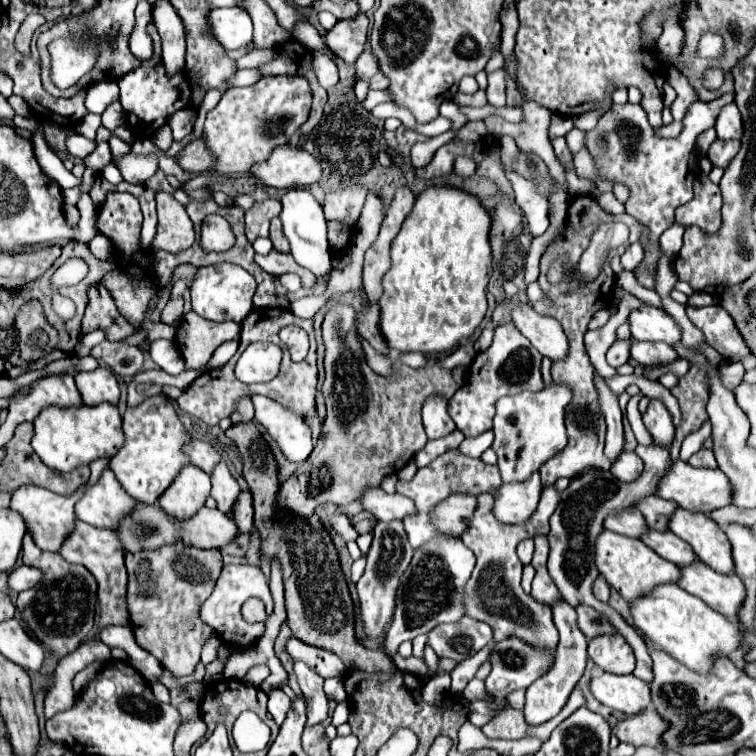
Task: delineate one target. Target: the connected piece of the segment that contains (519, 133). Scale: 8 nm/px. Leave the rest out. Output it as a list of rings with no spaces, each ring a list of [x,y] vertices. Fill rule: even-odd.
[[[525,102],[523,104],[525,120],[521,124],[508,123],[500,116],[488,116],[484,122],[489,134],[509,135],[515,138],[521,152],[533,152],[541,156],[541,160],[549,166],[549,172],[563,184],[567,192],[567,184],[563,178],[563,170],[553,154],[553,146],[549,142],[549,124],[553,118],[553,112],[549,108],[543,108],[537,102]]]

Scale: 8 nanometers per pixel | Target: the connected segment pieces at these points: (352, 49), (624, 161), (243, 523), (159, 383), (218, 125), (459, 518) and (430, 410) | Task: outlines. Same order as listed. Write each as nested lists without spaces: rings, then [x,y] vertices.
[[[359,14],[351,20],[339,20],[331,30],[325,32],[325,44],[347,64],[355,64],[359,54],[365,50],[369,20]]]
[[[723,94],[713,102],[695,102],[691,104],[683,118],[683,132],[677,138],[657,138],[647,122],[647,114],[641,104],[613,104],[603,118],[599,120],[597,128],[587,132],[587,150],[593,154],[595,164],[603,176],[603,182],[597,182],[591,196],[599,192],[611,190],[613,182],[621,182],[629,188],[631,196],[625,204],[627,214],[631,214],[641,224],[649,226],[649,252],[647,264],[655,268],[657,264],[657,238],[673,224],[673,212],[677,206],[689,202],[694,197],[693,184],[697,178],[697,154],[695,138],[715,124],[719,110],[733,102],[733,94]]]
[[[241,492],[233,510],[229,512],[229,518],[237,524],[239,532],[245,534],[245,532],[251,532],[253,530],[253,500],[251,500],[251,494],[249,492]]]
[[[145,370],[145,372],[139,372],[131,384],[129,384],[129,400],[127,400],[127,408],[135,408],[139,406],[143,400],[155,396],[155,394],[161,394],[163,392],[163,386],[175,386],[175,388],[181,388],[185,390],[201,372],[197,370],[187,370],[183,372],[181,376],[169,376],[167,372],[163,370]]]
[[[269,76],[247,88],[229,88],[205,116],[205,142],[217,156],[215,170],[225,174],[249,172],[275,146],[287,144],[311,110],[311,88],[303,76]]]
[[[453,494],[435,508],[431,518],[433,518],[433,524],[441,532],[449,532],[449,534],[459,536],[467,528],[473,508],[475,508],[475,496]]]
[[[431,396],[423,406],[423,426],[429,440],[443,438],[451,430],[455,430],[453,420],[447,414],[447,400],[439,396]]]

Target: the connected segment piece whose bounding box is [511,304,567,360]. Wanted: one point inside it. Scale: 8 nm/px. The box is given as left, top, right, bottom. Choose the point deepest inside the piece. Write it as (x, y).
(545, 333)

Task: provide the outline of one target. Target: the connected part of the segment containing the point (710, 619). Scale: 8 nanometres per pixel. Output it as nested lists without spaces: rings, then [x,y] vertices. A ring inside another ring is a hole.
[[[677,584],[655,586],[647,596],[637,598],[629,606],[635,628],[657,648],[675,656],[687,668],[707,674],[711,670],[715,656],[729,656],[739,648],[741,632],[737,624],[729,622],[725,616],[709,608],[701,598],[681,590]]]

